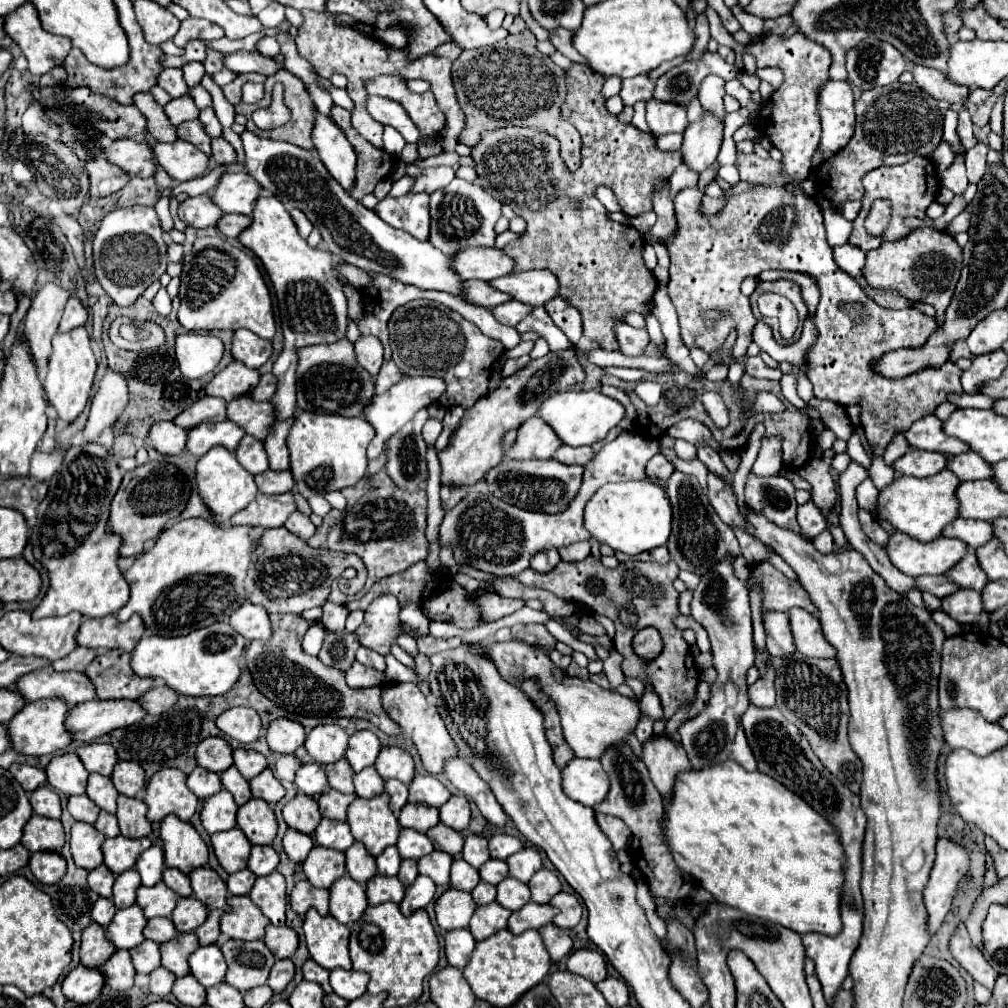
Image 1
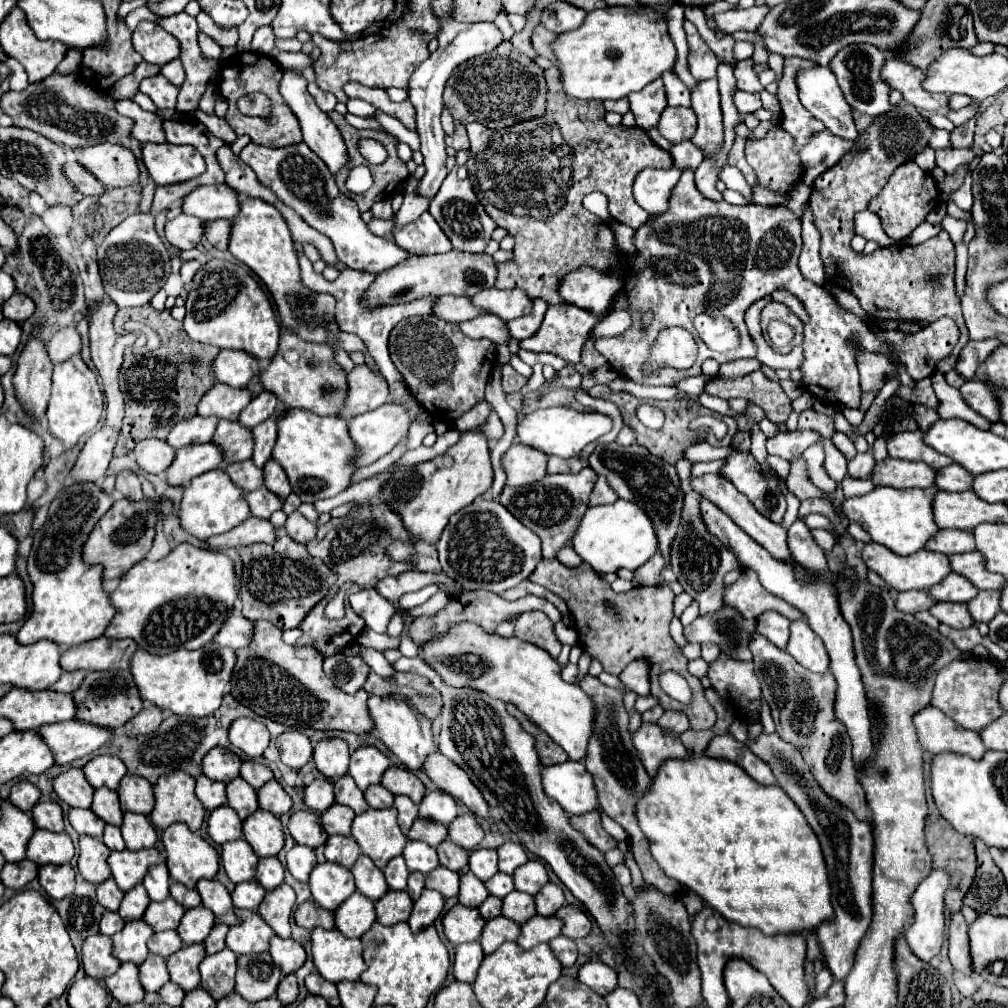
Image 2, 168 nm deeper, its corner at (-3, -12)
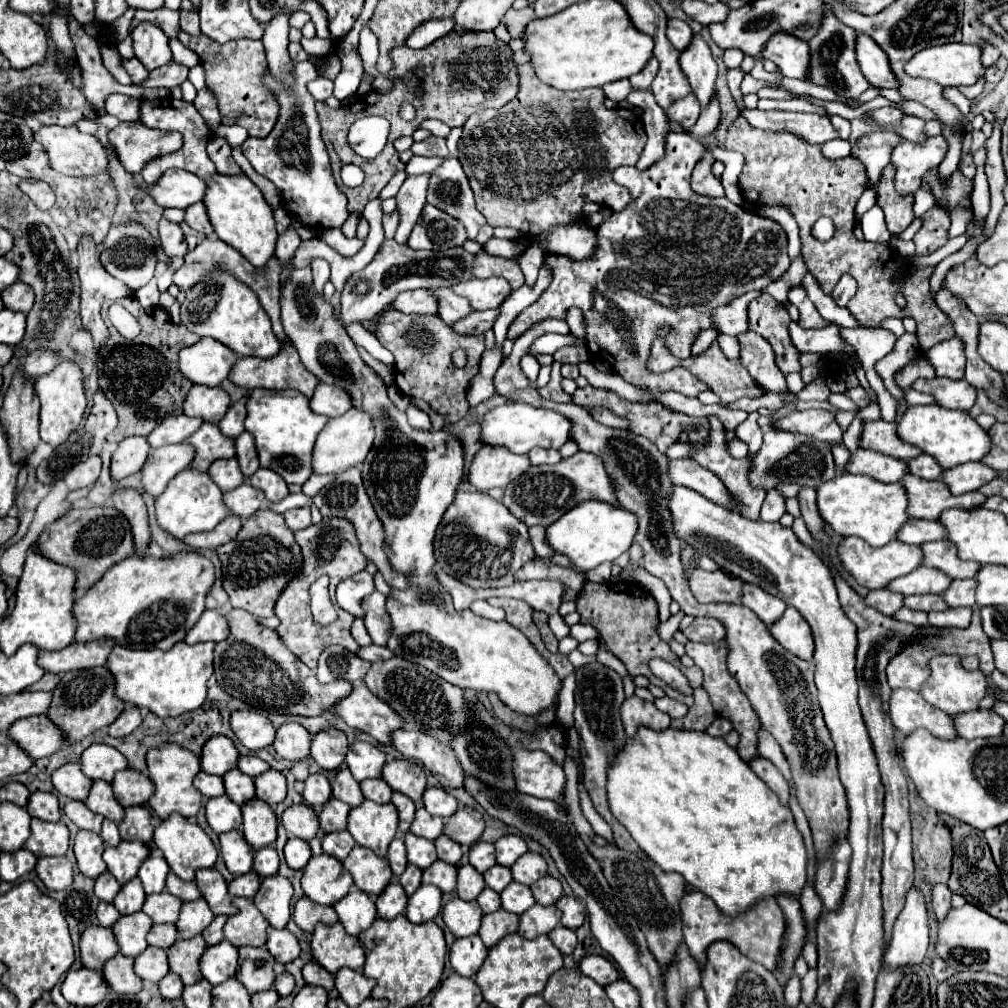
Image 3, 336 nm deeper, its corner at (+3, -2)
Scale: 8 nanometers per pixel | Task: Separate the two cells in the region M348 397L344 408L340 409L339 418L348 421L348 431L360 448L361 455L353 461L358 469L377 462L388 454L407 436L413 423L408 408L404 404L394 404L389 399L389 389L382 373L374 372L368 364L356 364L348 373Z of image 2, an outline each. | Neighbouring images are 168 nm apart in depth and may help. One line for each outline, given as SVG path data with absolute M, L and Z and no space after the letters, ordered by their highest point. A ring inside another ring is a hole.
M356 364L348 373L348 397L344 408L340 409L339 418L346 421L376 410L390 401L387 382L382 373L374 372L368 364Z
M391 401L382 404L376 410L360 414L349 420L348 431L350 431L350 437L353 438L357 448L360 448L361 451L361 455L353 461L353 464L360 469L360 467L366 467L377 462L407 436L412 423L413 421L410 414L408 414L406 405L394 404Z

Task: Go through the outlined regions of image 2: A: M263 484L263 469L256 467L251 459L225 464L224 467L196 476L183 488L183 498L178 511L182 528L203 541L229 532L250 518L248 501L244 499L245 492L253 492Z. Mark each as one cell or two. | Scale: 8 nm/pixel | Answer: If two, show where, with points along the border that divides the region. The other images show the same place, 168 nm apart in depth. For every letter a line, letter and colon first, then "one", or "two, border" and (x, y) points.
A: two, border (224, 467), (229, 478), (245, 491)

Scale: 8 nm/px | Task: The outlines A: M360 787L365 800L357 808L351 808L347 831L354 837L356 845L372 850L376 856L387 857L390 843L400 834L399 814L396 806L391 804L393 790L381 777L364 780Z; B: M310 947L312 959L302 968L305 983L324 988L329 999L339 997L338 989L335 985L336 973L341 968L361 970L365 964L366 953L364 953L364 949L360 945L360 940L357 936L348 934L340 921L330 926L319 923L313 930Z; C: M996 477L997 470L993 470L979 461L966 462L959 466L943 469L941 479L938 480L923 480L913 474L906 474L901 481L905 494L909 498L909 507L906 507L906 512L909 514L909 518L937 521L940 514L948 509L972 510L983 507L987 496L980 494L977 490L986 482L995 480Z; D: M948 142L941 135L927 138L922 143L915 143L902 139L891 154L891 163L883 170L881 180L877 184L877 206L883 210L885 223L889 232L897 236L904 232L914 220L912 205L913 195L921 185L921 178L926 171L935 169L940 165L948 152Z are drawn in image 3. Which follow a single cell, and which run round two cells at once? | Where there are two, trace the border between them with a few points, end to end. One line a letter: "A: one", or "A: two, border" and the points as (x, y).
A: two, border (365, 799), (371, 799), (378, 803), (390, 803)
B: two, border (312, 959), (324, 967), (335, 974)
C: two, border (940, 480), (954, 494), (976, 491)
D: two, border (891, 162), (894, 168), (893, 187), (902, 195), (912, 195)

